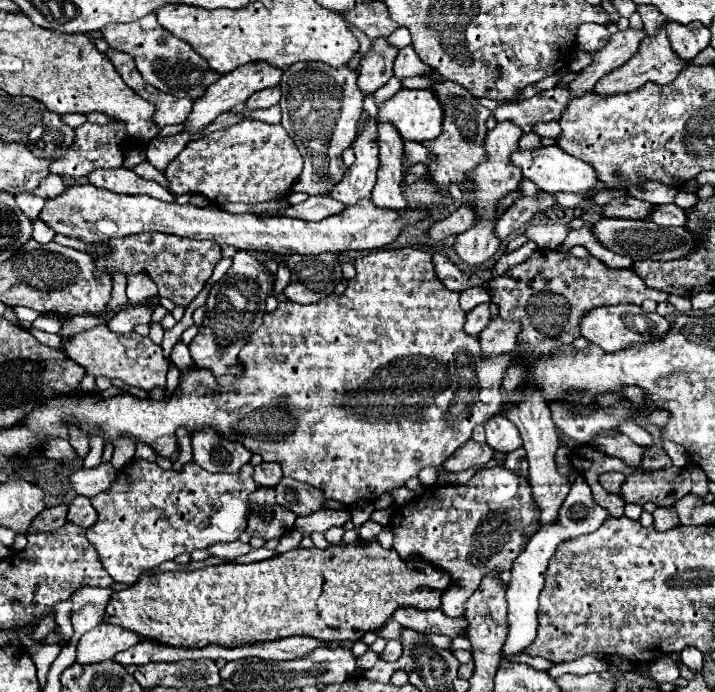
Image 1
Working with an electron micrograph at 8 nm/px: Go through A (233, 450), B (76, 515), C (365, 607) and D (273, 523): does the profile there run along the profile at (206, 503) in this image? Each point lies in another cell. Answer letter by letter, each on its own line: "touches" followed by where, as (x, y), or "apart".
A: touches (219, 472)
B: touches (96, 512)
C: touches (140, 575)
D: touches (249, 508)

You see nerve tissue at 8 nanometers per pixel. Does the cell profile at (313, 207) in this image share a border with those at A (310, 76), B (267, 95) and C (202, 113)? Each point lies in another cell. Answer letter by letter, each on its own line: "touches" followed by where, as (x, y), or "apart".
A: touches (320, 195)
B: apart
C: apart

